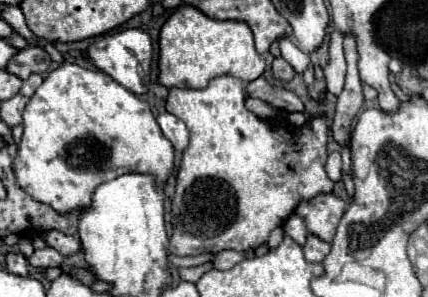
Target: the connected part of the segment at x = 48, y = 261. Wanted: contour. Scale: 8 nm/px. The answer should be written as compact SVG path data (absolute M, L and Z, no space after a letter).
M45 247L45 249L39 249L35 251L31 257L29 257L29 263L33 267L39 267L39 269L49 269L49 267L57 267L63 263L63 255L59 251L55 251L53 247Z

